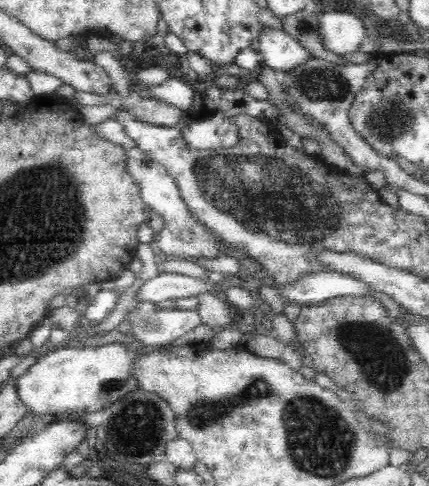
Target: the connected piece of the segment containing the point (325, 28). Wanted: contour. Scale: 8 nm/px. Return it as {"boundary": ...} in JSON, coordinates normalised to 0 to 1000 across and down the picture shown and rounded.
{"boundary":[[[790,21],[744,31],[739,80],[760,107],[788,115],[825,111],[855,82],[844,41]]]}

